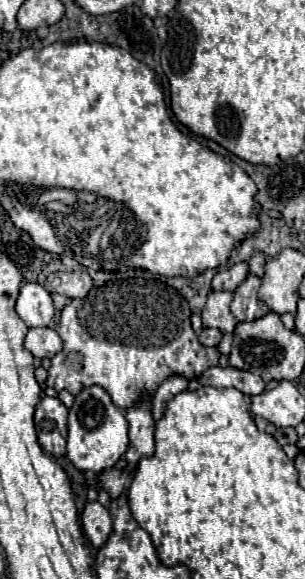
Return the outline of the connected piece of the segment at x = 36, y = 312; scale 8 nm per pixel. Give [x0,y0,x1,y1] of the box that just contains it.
[16,283,54,327]

